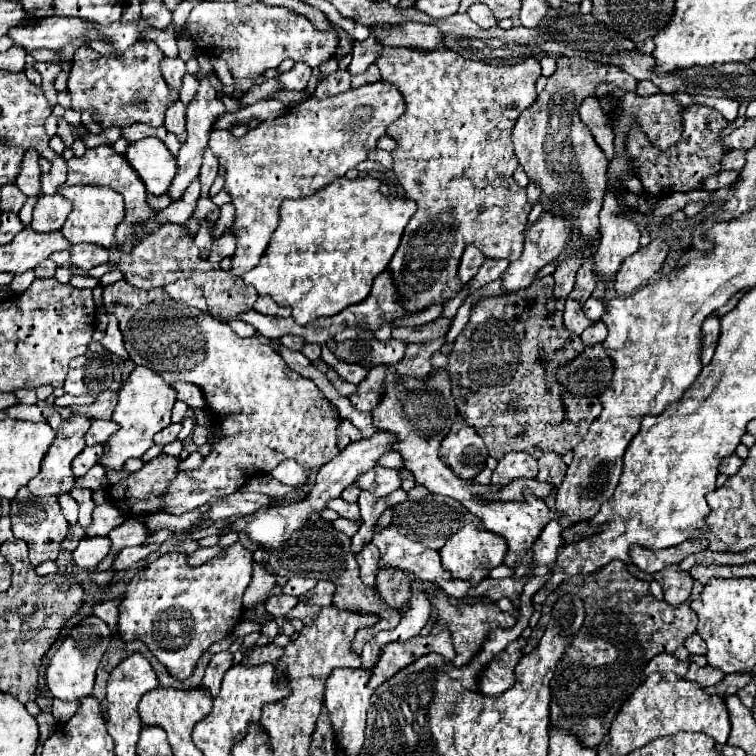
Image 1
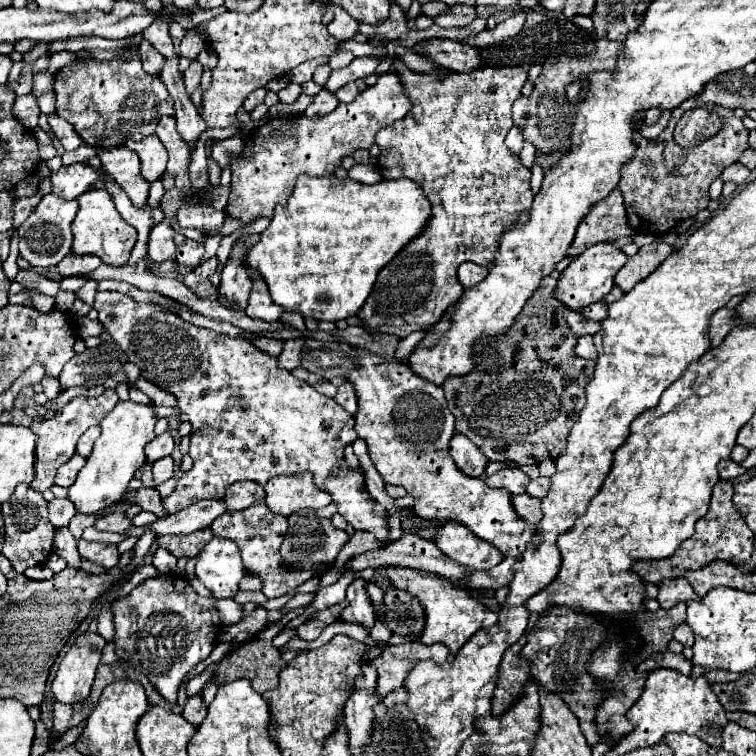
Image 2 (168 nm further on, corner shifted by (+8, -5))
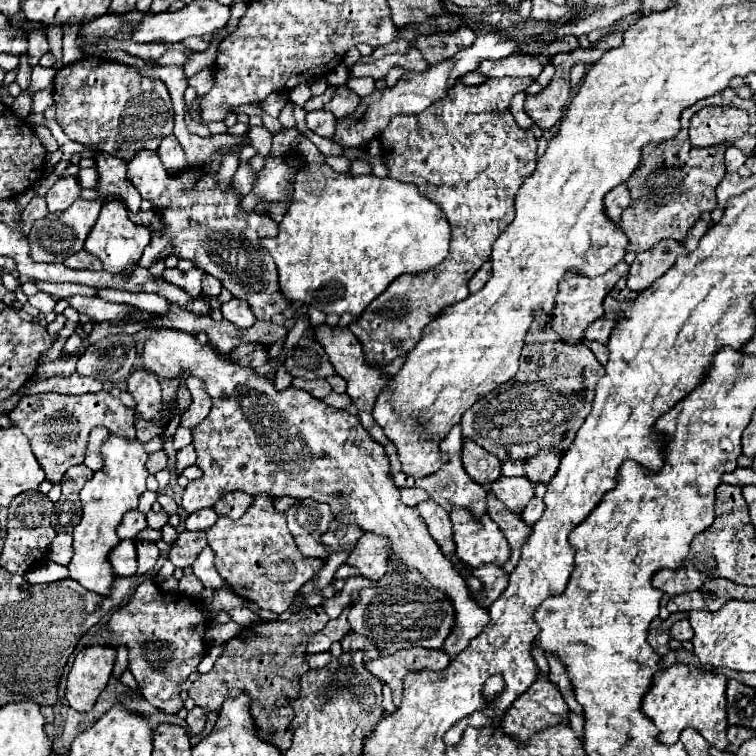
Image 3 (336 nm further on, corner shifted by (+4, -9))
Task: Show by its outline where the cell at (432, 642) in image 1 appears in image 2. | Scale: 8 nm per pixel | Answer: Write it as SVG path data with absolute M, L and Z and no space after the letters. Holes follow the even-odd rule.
M412 641L412 643L402 643L402 645L390 645L384 649L372 663L378 669L378 687L376 695L386 697L394 689L398 689L408 671L418 663L426 659L434 659L436 663L444 663L448 657L448 647L442 643L436 645L424 645L422 641Z

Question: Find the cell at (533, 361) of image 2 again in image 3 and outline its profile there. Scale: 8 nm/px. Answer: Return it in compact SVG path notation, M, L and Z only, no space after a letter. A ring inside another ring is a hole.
M534 313L520 357L520 371L496 393L478 399L462 415L462 435L506 461L528 461L542 449L566 451L588 417L596 381L604 375L586 341L564 341L552 329L552 315Z

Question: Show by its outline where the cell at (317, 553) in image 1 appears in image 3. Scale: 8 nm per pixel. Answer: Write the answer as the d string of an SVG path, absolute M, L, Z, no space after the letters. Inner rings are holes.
M300 499L300 505L296 505L296 509L290 509L286 517L288 529L300 547L300 553L306 557L326 559L328 549L320 537L330 529L330 523L334 521L330 507L314 499Z

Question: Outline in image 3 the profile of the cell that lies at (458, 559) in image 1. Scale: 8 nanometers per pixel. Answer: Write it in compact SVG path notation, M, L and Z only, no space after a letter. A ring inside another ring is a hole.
M454 509L450 513L454 525L456 557L468 567L476 569L486 563L502 567L510 559L510 547L498 525L484 515L482 521L474 521L466 509Z

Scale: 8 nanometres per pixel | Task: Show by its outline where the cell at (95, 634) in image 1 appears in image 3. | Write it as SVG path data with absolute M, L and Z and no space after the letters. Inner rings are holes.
M92 645L82 649L68 673L66 701L76 711L90 711L100 691L106 687L116 661L116 649Z

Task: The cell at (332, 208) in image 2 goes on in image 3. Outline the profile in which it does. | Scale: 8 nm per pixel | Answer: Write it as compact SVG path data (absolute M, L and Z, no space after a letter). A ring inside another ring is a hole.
M304 165L294 181L292 205L278 225L274 239L262 239L276 267L280 293L322 313L350 313L358 317L402 273L420 273L436 267L450 249L450 223L440 205L428 201L412 183L380 179L376 175L344 175L328 165Z

